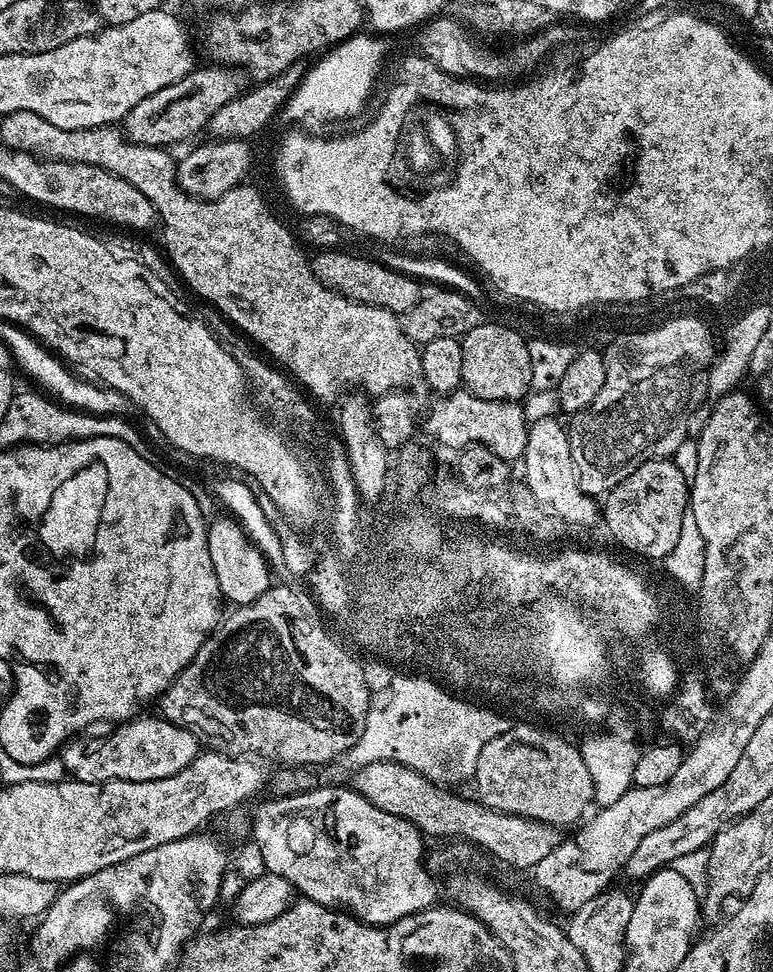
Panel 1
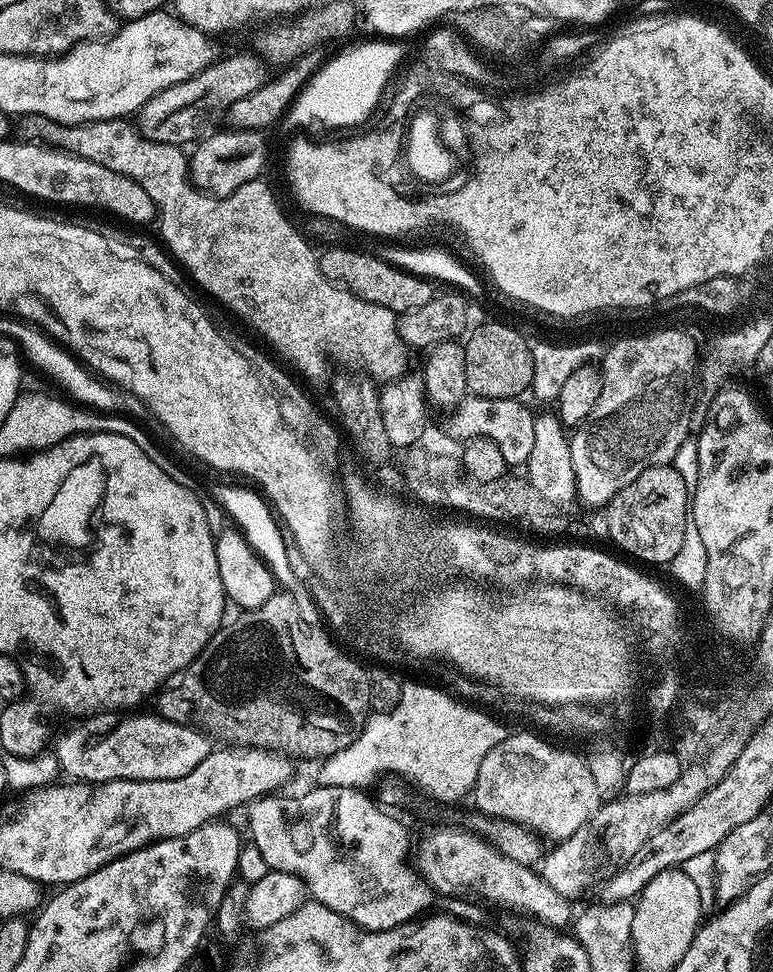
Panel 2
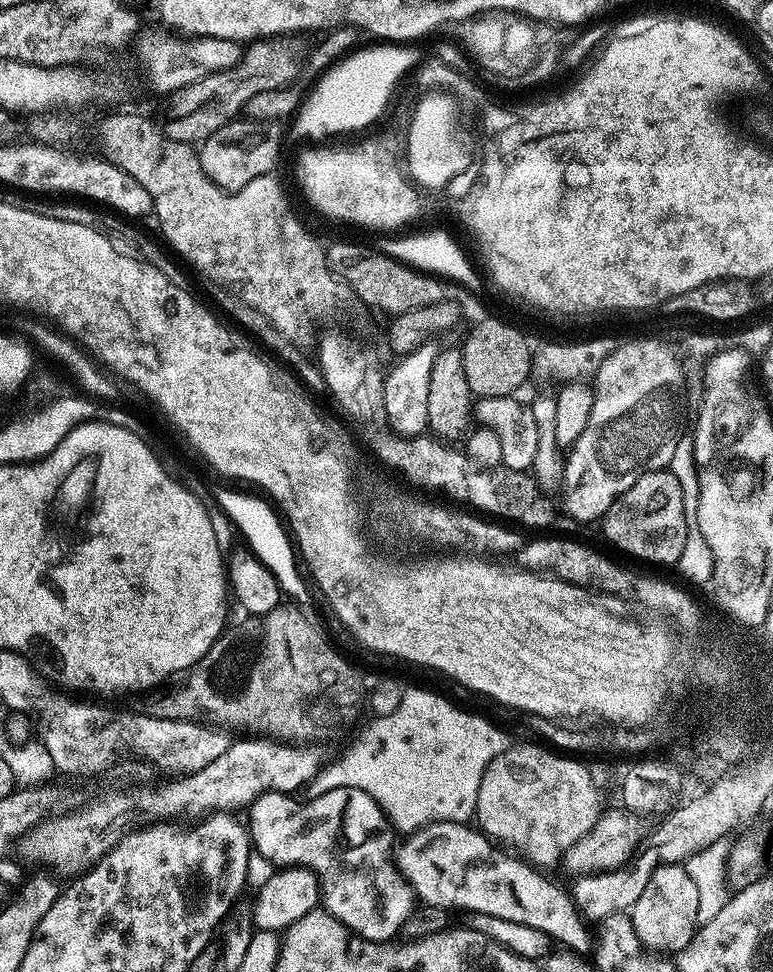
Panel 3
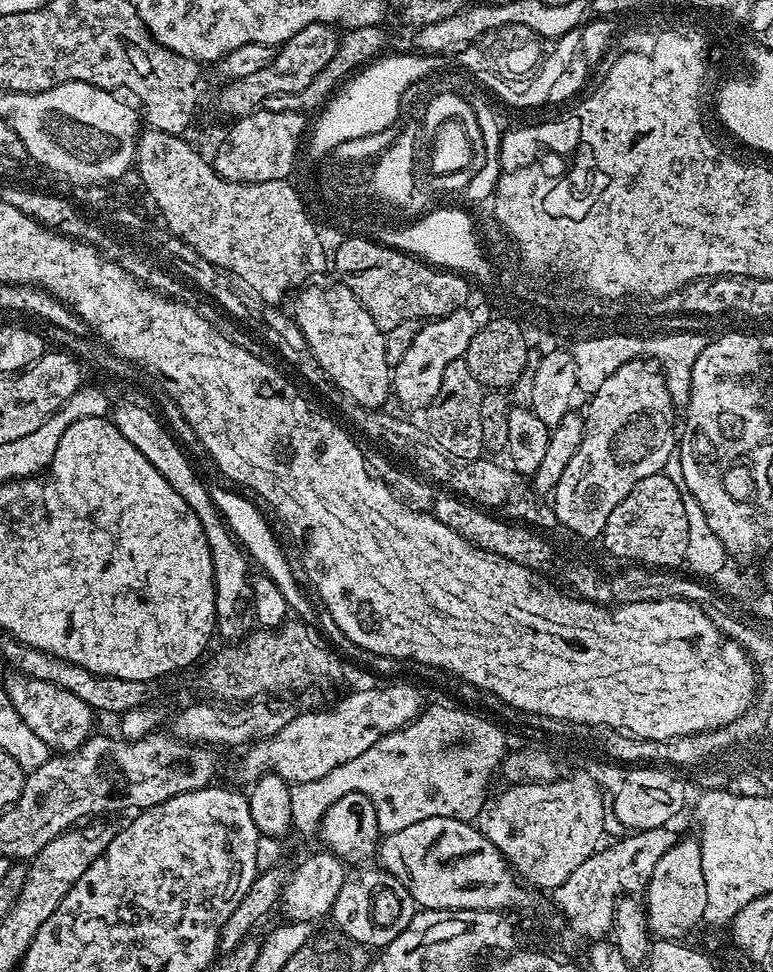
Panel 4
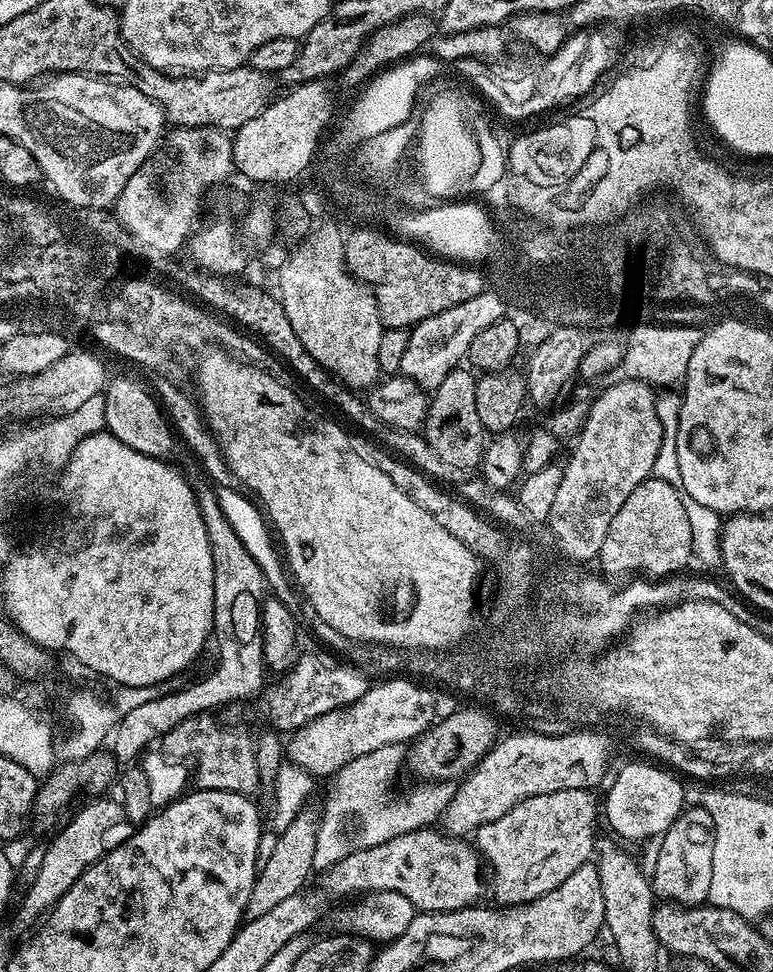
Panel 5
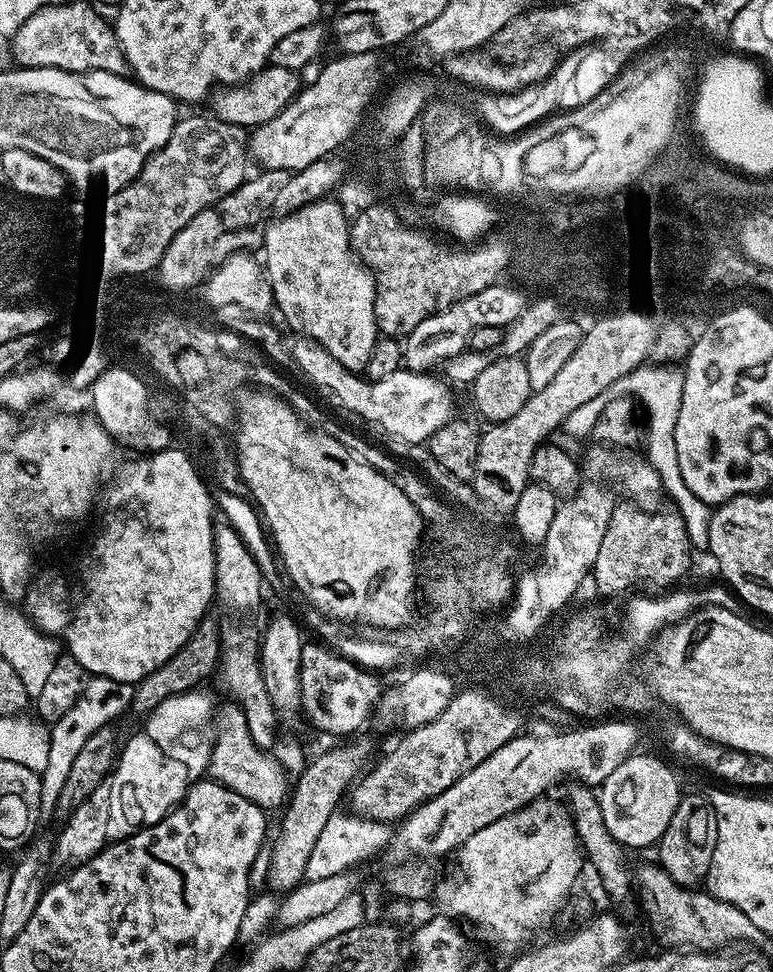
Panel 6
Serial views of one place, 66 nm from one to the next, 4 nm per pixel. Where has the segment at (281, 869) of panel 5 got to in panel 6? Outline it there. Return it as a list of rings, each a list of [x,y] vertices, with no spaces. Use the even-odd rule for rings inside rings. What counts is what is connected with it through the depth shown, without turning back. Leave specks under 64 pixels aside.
[[[352,738],[347,742],[337,743],[340,744],[337,748],[326,749],[301,770],[297,780],[295,777],[290,799],[282,812],[284,817],[280,820],[280,832],[276,840],[271,841],[270,870],[266,882],[268,886],[280,891],[280,894],[303,883],[307,877],[310,854],[314,854],[314,842],[318,842],[326,822],[338,812],[341,807],[340,799],[343,796],[345,799],[346,793],[365,769],[364,763],[372,752],[372,744],[368,740],[356,739],[360,738]]]

